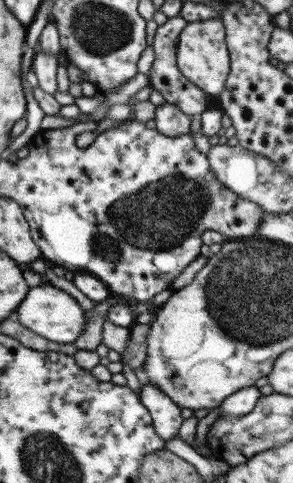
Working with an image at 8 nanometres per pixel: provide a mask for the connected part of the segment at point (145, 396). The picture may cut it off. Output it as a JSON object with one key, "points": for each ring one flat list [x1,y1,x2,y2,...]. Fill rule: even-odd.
{"points":[[136,369,136,376,141,382,139,401,148,410,156,435,163,439,174,437,182,423,180,408,162,393,152,382,146,380,144,371]]}

